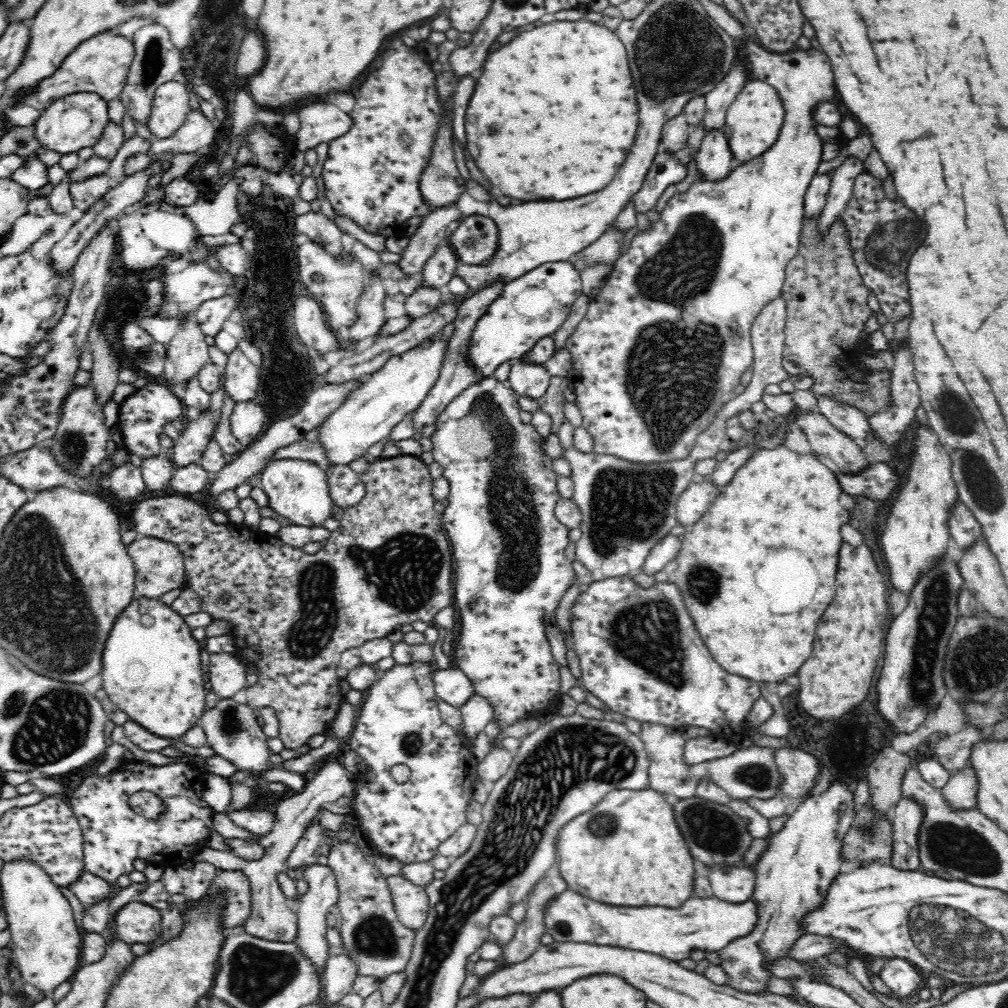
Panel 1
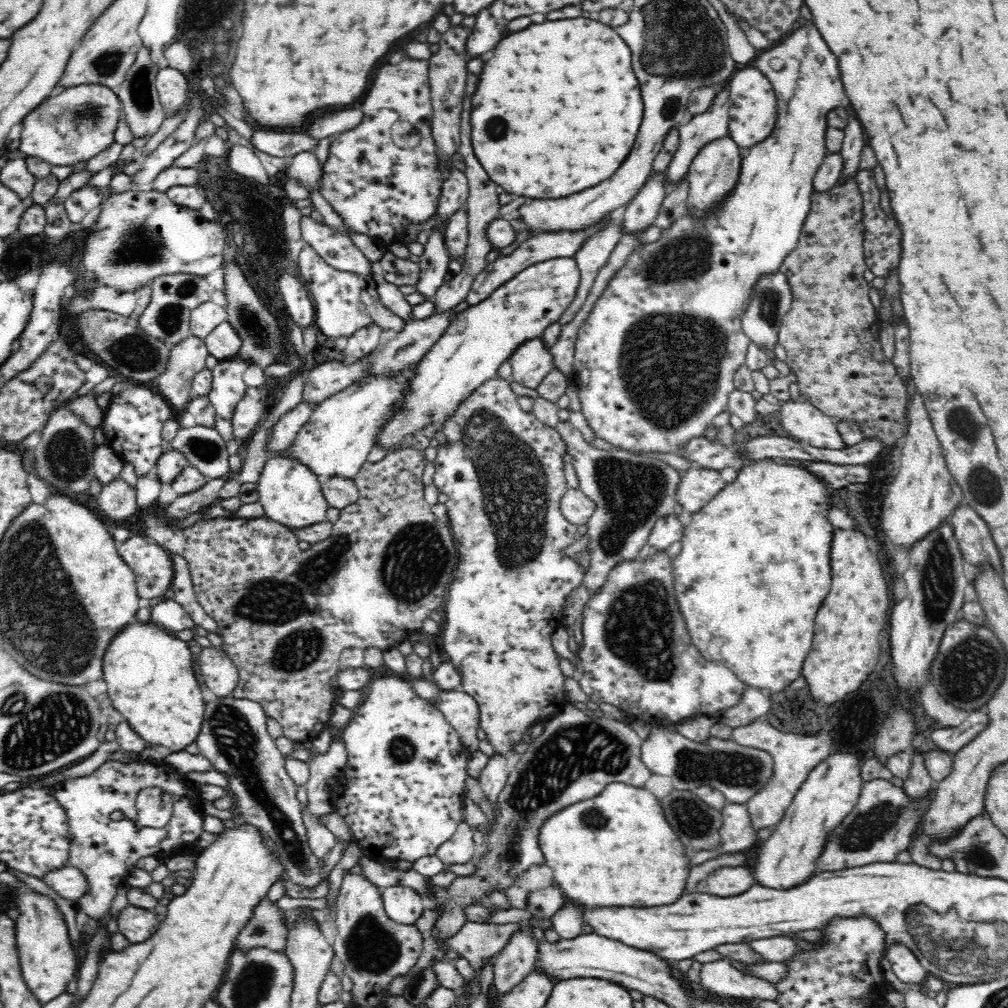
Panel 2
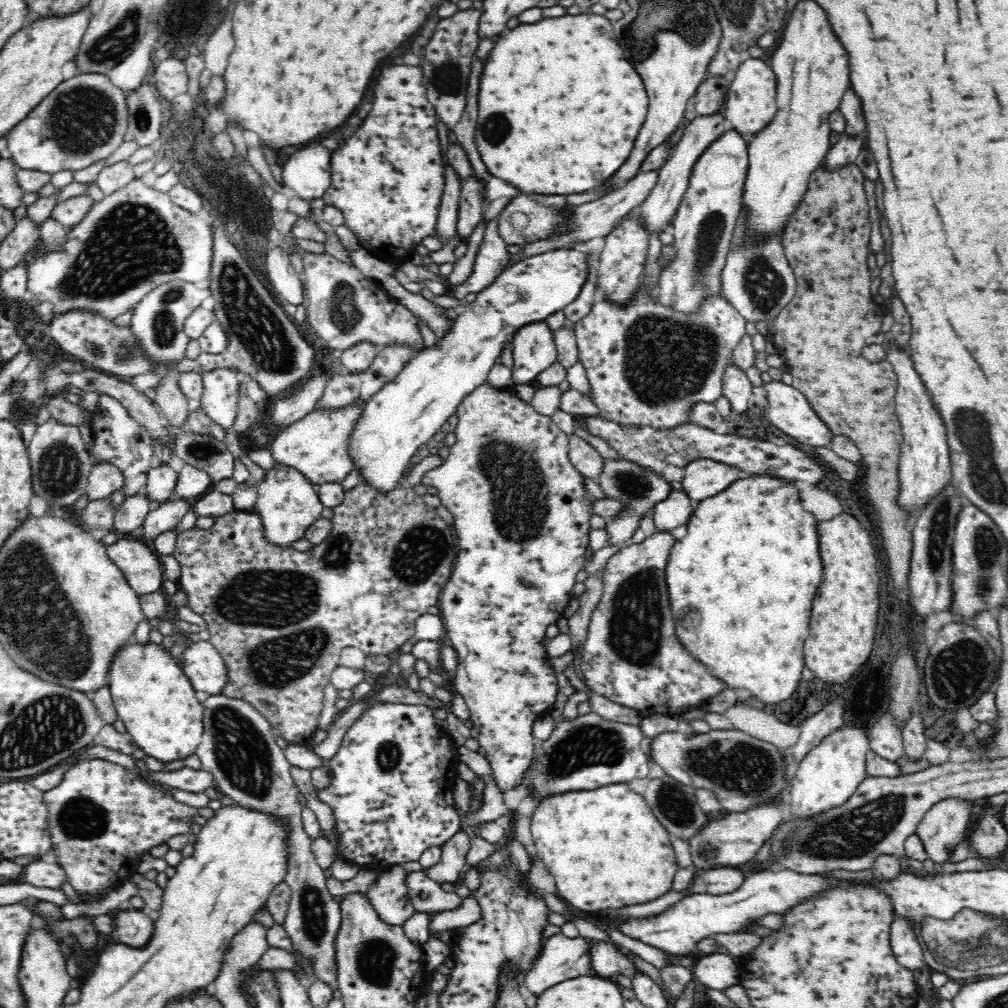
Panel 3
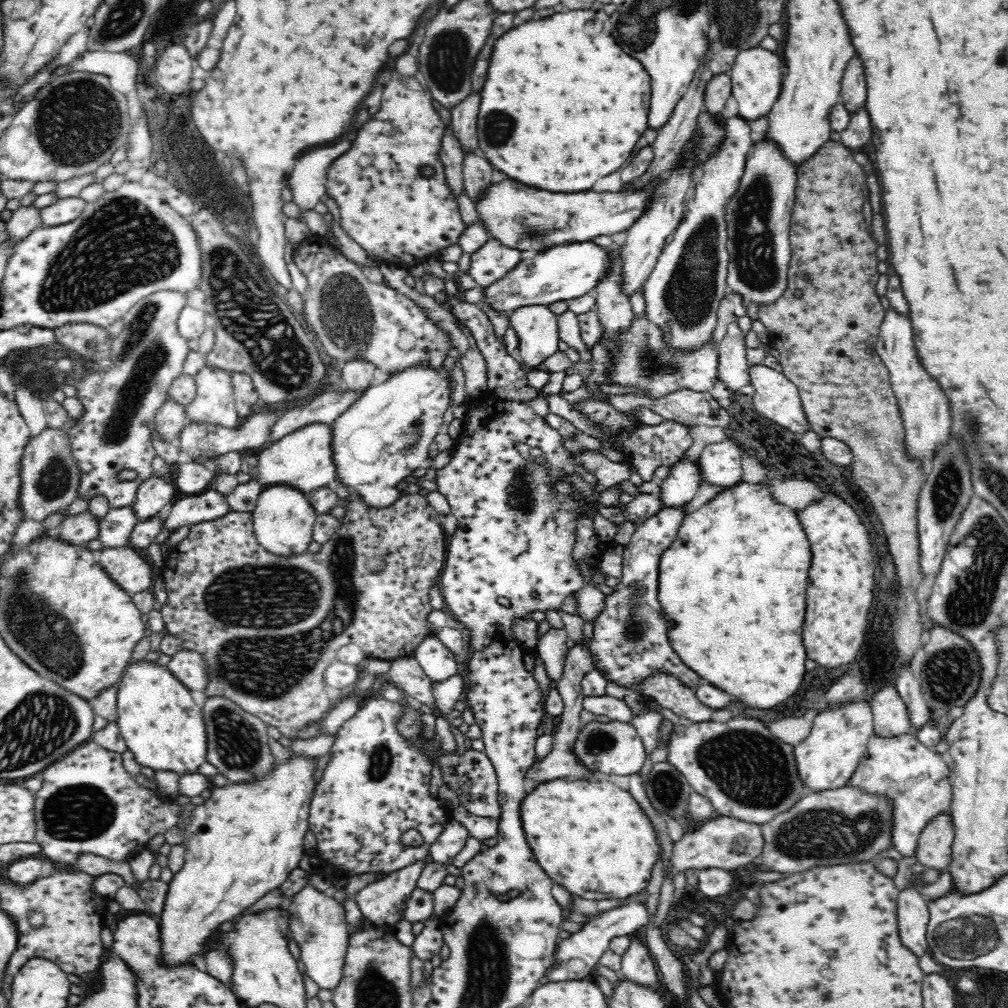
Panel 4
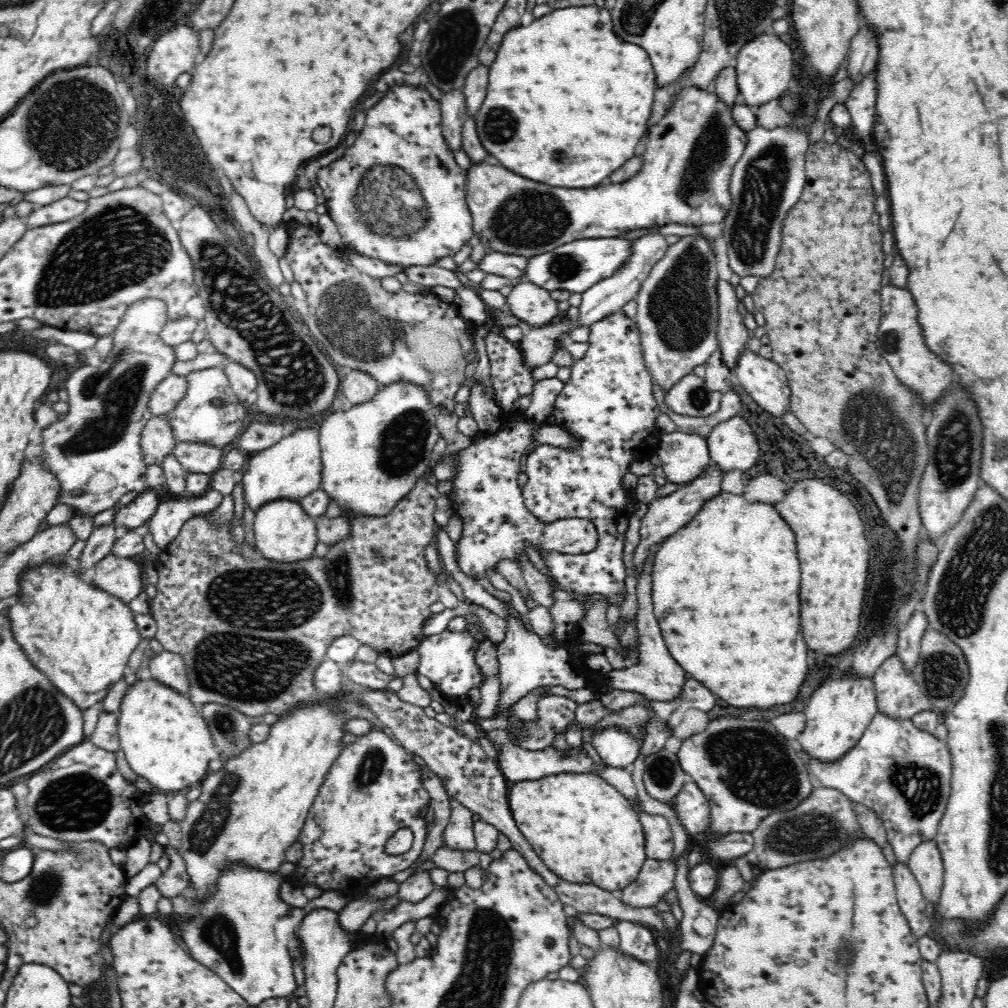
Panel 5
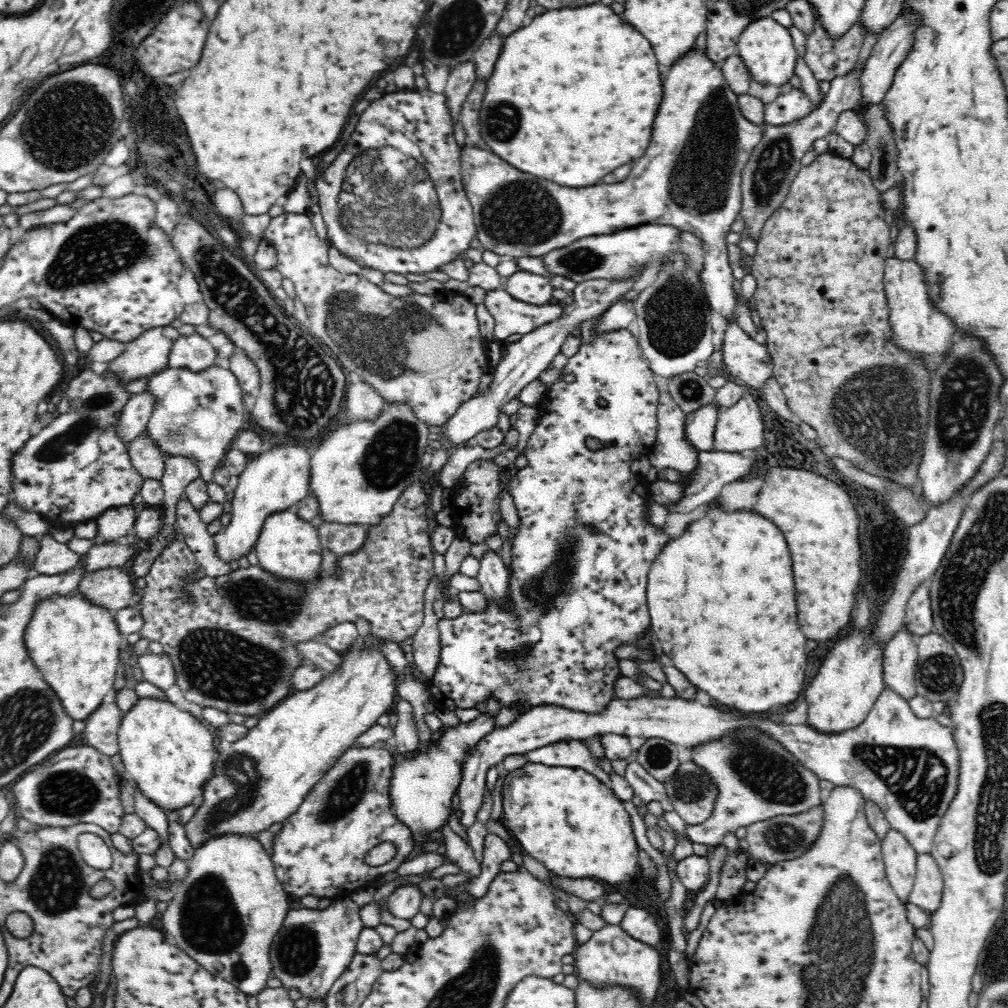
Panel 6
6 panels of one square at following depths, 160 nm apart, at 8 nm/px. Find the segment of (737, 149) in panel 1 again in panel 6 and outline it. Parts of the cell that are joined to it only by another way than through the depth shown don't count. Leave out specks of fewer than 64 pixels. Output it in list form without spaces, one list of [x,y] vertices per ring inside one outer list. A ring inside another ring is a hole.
[[[772,17],[755,20],[747,27],[739,38],[737,49],[740,58],[744,61],[744,66],[748,69],[750,80],[754,80],[763,86],[782,86],[789,82],[790,78],[795,75],[794,66],[797,60],[797,52],[788,30]]]

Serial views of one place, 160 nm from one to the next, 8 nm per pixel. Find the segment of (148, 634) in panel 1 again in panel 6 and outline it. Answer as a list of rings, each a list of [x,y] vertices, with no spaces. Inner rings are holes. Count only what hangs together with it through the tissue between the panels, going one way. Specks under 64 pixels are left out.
[[[146,696],[137,698],[128,712],[123,713],[117,732],[119,753],[122,757],[127,774],[130,774],[139,789],[150,800],[162,809],[179,810],[190,804],[197,796],[203,794],[204,783],[213,775],[214,761],[214,731],[206,724],[202,724],[196,717],[174,705],[165,698]]]

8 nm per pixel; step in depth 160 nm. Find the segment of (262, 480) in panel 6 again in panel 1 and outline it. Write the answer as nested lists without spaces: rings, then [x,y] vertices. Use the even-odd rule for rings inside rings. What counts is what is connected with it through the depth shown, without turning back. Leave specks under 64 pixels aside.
[[[442,331],[436,332],[422,344],[391,356],[380,370],[366,378],[364,386],[348,396],[346,404],[342,404],[336,412],[328,416],[328,420],[320,426],[319,442],[326,445],[332,465],[348,464],[356,458],[366,456],[374,444],[388,438],[396,424],[419,408],[436,381],[440,380],[440,369],[444,364],[449,340]]]

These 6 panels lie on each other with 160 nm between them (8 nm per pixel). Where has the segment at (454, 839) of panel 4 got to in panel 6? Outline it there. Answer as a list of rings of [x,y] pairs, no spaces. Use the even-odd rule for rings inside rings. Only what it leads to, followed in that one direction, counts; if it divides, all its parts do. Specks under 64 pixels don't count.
[[[642,695],[633,699],[614,699],[602,712],[589,714],[566,710],[557,704],[532,706],[506,726],[497,726],[490,734],[478,742],[471,757],[465,758],[463,777],[459,784],[460,816],[458,821],[466,831],[476,822],[476,814],[482,806],[486,787],[486,771],[499,763],[508,754],[526,754],[558,741],[586,741],[590,737],[603,737],[608,733],[638,738],[663,738],[672,744],[682,744],[692,749],[708,740],[722,738],[734,728],[746,726],[744,722],[728,722],[720,718],[720,712],[712,706],[702,706],[694,701],[684,701],[678,697],[662,698]]]

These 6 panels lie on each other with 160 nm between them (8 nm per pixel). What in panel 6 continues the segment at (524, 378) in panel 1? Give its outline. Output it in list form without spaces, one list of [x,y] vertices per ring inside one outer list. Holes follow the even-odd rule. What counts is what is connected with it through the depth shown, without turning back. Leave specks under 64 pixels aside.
[[[519,270],[506,279],[503,287],[514,299],[532,305],[542,306],[554,301],[551,280],[542,275]]]

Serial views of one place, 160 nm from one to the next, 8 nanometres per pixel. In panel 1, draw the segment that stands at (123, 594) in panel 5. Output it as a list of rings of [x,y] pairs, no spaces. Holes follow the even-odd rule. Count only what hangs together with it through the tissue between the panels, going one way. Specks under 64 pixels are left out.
[[[141,536],[128,545],[127,553],[131,556],[136,569],[135,589],[141,596],[160,598],[174,588],[183,589],[187,586],[184,557],[177,544]]]

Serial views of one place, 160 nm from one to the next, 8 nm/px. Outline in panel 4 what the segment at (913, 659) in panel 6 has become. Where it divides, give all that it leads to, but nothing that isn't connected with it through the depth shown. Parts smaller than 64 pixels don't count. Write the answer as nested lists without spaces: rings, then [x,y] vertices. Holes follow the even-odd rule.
[[[888,683],[873,695],[869,704],[873,716],[874,735],[895,737],[910,733],[908,707],[900,699],[896,687]]]

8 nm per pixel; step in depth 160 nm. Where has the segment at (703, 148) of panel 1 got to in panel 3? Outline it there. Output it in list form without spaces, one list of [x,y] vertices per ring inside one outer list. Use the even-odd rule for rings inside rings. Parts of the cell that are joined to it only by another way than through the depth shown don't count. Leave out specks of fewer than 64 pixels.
[[[734,129],[712,142],[694,164],[688,188],[672,220],[677,257],[659,276],[657,299],[662,304],[678,312],[694,312],[704,296],[721,292],[721,274],[739,222],[747,171],[748,146]]]

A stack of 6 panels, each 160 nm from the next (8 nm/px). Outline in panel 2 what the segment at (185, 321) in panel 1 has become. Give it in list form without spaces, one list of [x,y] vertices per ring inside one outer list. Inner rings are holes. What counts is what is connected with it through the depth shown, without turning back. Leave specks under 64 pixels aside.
[[[190,335],[170,346],[168,366],[160,378],[156,378],[156,390],[169,401],[177,415],[185,411],[192,392],[192,380],[197,372],[206,369],[206,357],[209,355],[206,343],[202,338]]]

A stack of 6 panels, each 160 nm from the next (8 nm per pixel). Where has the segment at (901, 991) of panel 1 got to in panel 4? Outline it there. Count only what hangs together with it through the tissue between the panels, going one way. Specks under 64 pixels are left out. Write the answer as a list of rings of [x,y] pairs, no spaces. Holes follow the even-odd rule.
[[[919,884],[899,893],[897,900],[897,926],[904,947],[920,958],[927,952],[929,924],[927,899],[920,895]]]

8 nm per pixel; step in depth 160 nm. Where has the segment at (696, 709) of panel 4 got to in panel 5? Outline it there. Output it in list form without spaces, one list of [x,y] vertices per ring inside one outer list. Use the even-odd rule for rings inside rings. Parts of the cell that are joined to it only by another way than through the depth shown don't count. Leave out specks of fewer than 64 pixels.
[[[659,545],[654,546],[651,555],[644,565],[643,573],[637,580],[637,601],[638,609],[635,614],[637,620],[637,629],[639,632],[639,662],[630,667],[622,669],[611,669],[606,675],[605,684],[607,689],[618,689],[622,691],[630,691],[644,695],[648,701],[670,702],[679,699],[686,682],[686,672],[674,661],[670,655],[668,647],[666,647],[658,621],[653,613],[652,600],[652,564]]]

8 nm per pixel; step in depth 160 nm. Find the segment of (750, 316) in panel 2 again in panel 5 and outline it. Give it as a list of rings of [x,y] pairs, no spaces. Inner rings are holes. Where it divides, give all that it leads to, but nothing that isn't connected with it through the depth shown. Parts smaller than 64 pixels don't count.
[[[790,125],[768,130],[757,126],[746,133],[747,143],[742,156],[733,168],[729,184],[732,206],[722,222],[722,238],[726,244],[728,265],[738,277],[755,276],[767,279],[776,268],[782,246],[783,222],[787,212],[800,200],[806,180],[806,152],[811,145],[809,136]]]

